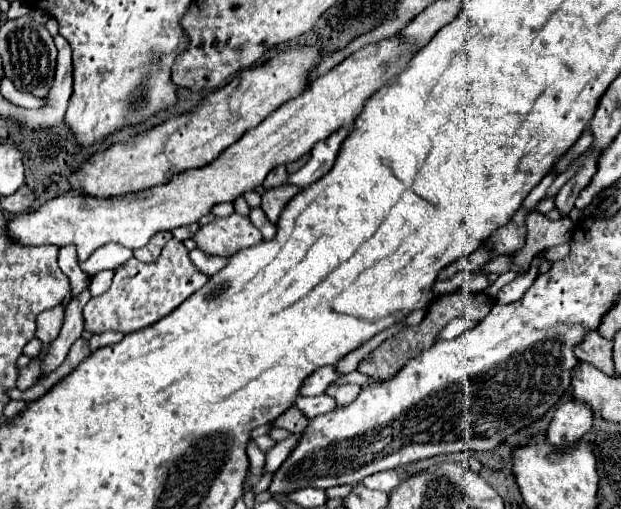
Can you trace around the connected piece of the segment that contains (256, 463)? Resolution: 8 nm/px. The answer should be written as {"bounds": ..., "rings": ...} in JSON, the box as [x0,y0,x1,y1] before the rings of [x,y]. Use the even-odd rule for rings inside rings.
{"bounds":[247,439,265,479],"rings":[[[253,439],[247,443],[247,457],[249,457],[249,463],[251,463],[251,473],[257,479],[261,475],[263,465],[265,465],[265,453],[257,447],[257,443]]]}

